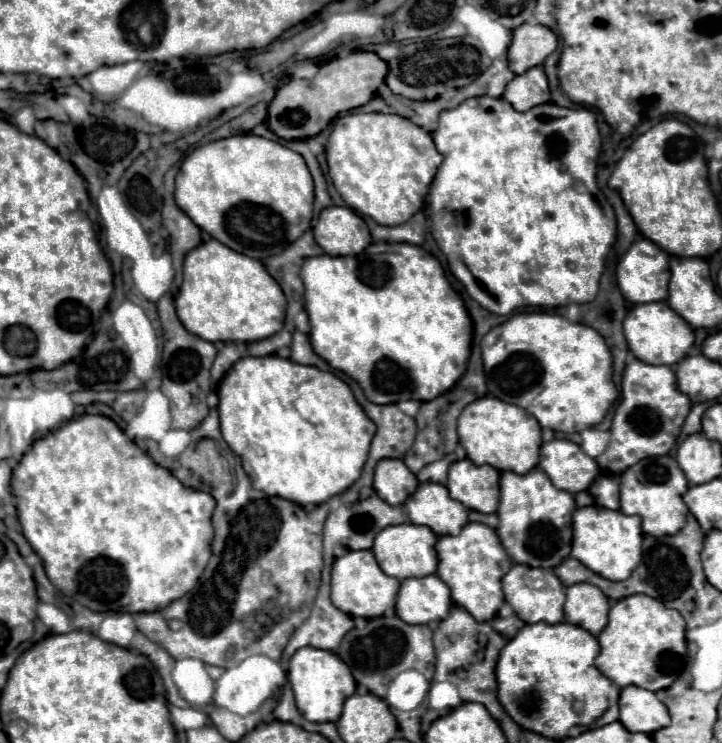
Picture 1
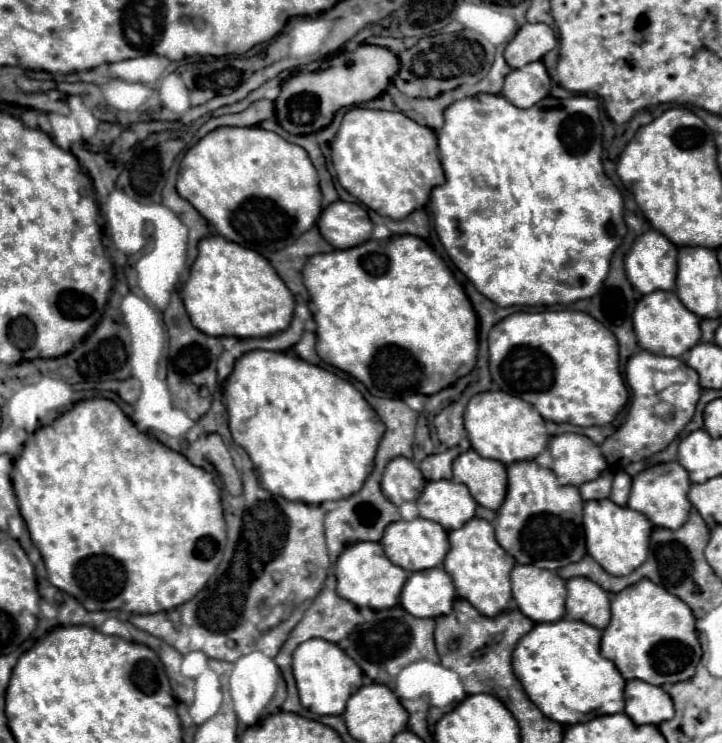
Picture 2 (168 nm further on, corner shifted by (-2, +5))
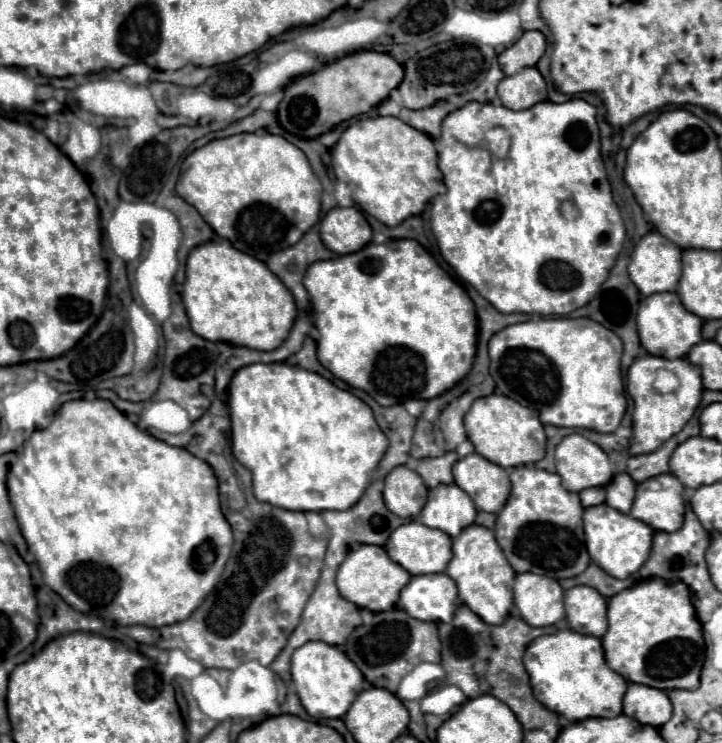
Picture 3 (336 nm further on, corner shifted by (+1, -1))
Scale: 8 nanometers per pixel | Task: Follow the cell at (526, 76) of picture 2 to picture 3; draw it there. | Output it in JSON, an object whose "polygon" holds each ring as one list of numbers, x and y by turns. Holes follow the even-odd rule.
{"polygon":[[527,67,517,75,505,77,497,87,499,99,507,109,521,111,547,99,547,89,541,73,535,67]]}

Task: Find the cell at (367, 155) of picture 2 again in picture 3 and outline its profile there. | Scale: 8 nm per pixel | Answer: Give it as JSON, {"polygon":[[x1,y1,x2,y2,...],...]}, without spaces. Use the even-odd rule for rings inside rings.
{"polygon":[[362,116,351,122,349,127,344,125,343,135,335,147,326,148,331,154,331,163,337,181,347,183,353,191,353,201,365,211,367,215,375,217,377,221,395,227,411,215,421,215,425,205,435,197,445,193,443,175,437,167,437,151,429,135,413,129,405,121,397,117,368,117]]}

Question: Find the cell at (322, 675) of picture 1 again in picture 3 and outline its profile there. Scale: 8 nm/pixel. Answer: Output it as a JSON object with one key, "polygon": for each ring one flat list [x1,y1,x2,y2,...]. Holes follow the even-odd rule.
{"polygon":[[311,641,299,647,291,657,291,675,305,711,315,719,339,719,347,713,353,699,365,687,361,671,333,645]]}

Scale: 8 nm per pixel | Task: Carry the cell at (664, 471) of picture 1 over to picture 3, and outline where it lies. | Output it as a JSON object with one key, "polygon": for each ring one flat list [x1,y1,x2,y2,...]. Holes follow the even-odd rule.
{"polygon":[[665,473,637,485,631,517,647,523,655,531,677,531,683,525,685,487,675,475]]}

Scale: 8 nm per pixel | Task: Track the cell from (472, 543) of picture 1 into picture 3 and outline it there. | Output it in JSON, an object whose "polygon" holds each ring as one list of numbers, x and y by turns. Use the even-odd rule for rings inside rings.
{"polygon":[[471,525,467,531,461,531,453,539,453,559,449,561,447,575,455,579,459,589,459,599,471,607,485,623,499,625,509,615,509,609,513,607,513,579,515,571,507,563,501,547,495,541,495,535,491,529,481,525]]}

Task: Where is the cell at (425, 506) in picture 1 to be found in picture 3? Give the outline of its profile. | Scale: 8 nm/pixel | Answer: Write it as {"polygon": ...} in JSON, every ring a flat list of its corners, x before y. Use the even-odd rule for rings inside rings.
{"polygon":[[451,483,439,485,429,491,419,521,427,527,447,533,449,537,457,537,465,527,475,521,475,515,477,509,469,495,455,483]]}

